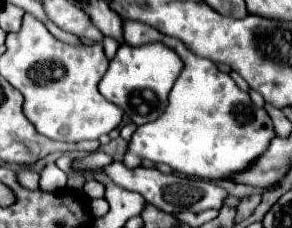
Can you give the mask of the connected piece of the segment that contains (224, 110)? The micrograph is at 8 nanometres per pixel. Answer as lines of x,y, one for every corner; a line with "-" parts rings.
123,21
123,35
125,43
133,47
163,43
183,61
183,71
169,93
167,109
155,121
137,127
129,141
129,153
153,163
167,163
173,171
185,175
215,181
245,169
267,149
275,137
271,117
265,109
255,107
253,111
249,93
243,93
229,73
219,71
213,61
193,55
179,39
167,37
141,21

